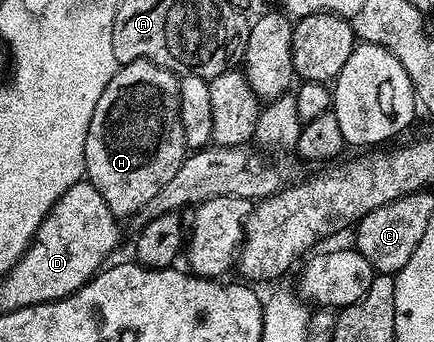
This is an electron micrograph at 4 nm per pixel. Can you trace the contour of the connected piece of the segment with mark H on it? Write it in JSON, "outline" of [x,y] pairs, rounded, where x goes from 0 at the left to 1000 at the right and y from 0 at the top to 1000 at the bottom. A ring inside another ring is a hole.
{"outline":[[[293,178],[258,219],[249,254],[212,325],[212,360],[203,360],[203,395],[194,418],[198,468],[196,526],[230,558],[240,594],[263,632],[288,640],[297,623],[325,626],[327,608],[396,526],[429,474],[433,439],[424,418],[424,371],[415,371],[415,301],[410,298],[412,228],[401,202],[380,202],[355,178]]]}

